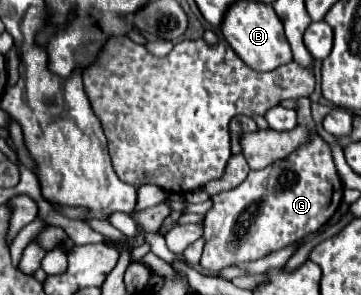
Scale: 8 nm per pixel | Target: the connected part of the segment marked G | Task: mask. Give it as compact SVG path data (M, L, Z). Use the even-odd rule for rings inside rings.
M311 135L311 141L297 149L293 157L261 171L251 171L239 187L211 199L213 207L203 223L205 247L201 265L205 269L225 269L261 259L317 231L339 209L343 185L331 157L331 147L319 135Z

